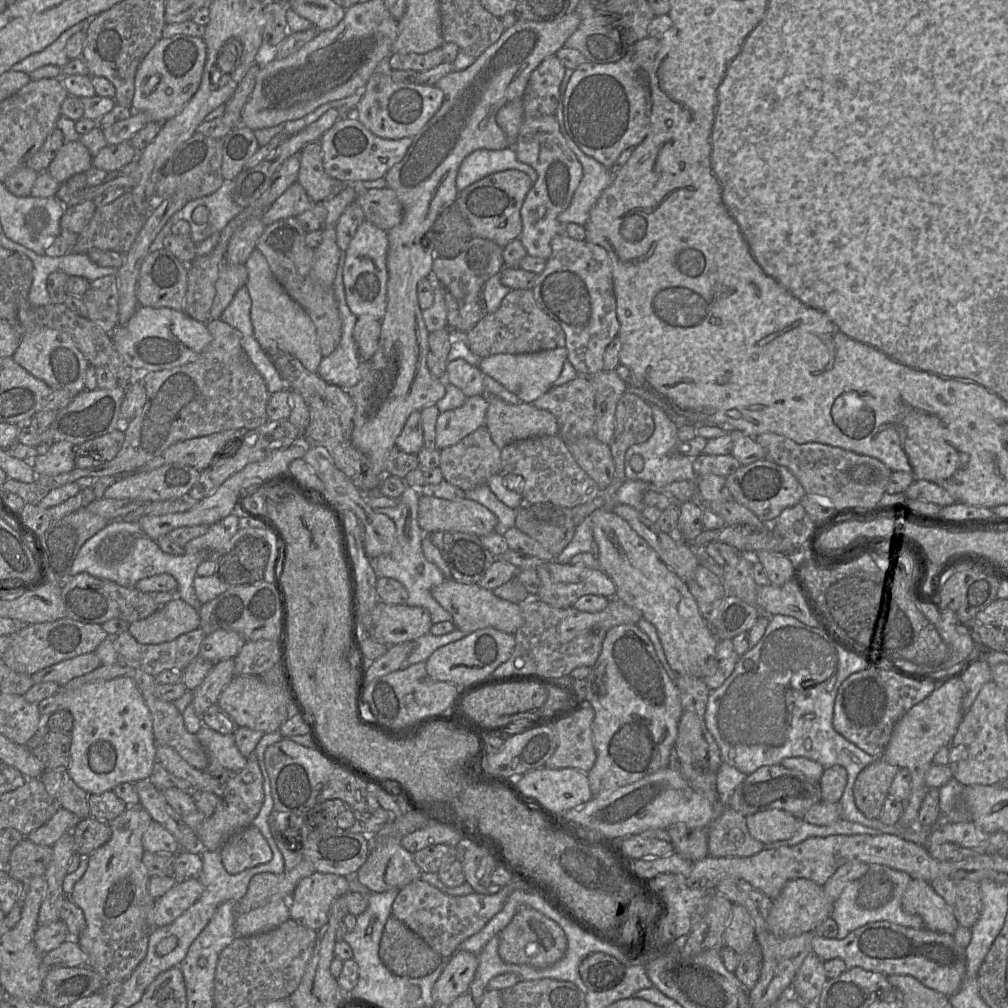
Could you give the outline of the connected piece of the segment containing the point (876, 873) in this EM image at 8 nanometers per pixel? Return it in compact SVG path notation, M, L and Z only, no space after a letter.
M871 865L863 878L863 886L858 895L859 905L866 909L883 906L893 892L893 884L884 874L883 866Z

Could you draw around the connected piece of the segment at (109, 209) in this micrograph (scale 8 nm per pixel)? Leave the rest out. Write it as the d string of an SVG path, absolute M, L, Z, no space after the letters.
M130 191L115 199L113 202L96 207L88 225L78 234L75 245L70 252L88 254L93 249L113 250L127 253L139 234L145 218L138 212Z

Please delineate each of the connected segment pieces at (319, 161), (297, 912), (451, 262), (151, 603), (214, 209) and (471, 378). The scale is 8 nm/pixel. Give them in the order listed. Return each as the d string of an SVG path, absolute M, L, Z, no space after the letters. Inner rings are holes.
M319 141L308 143L299 153L300 169L297 182L314 203L338 194L348 183L331 177L323 166L323 151Z
M316 871L297 884L290 899L290 918L317 931L327 921L333 901L348 891L346 877Z
M471 237L460 254L454 258L434 258L432 272L458 303L459 316L456 329L452 330L455 336L464 336L487 313L483 286L489 278L499 273L503 266L503 248L494 241L482 237Z
M111 580L102 581L104 590L119 606L120 619L128 624L148 617L159 608L149 593L122 587Z
M225 179L221 187L214 193L189 200L183 208L172 215L157 234L150 245L150 252L163 248L163 239L171 234L172 225L180 219L189 223L191 228L190 237L196 244L219 233L243 209L232 199L235 184L235 180ZM199 206L204 206L209 210L209 218L204 224L197 224L192 219L193 211Z
M464 359L450 361L446 366L446 382L459 388L466 397L484 395L484 375L478 367Z

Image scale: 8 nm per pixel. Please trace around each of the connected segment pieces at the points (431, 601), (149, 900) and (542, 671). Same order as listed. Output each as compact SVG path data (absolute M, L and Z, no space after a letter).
M406 485L399 503L395 507L374 510L389 517L396 526L396 542L390 554L372 559L372 567L378 578L392 578L400 582L408 592L406 605L421 607L429 611L432 624L452 622L452 616L431 595L431 590L445 580L442 572L429 562L422 551L422 540L427 535L418 523L418 505L421 493Z
M127 805L122 814L108 822L111 838L87 856L85 873L67 895L82 909L85 917L85 927L77 942L89 955L89 967L104 983L124 982L147 954L156 899L148 889L150 876L143 863L142 837L151 822L152 817L146 809Z
M610 598L606 608L600 612L581 612L573 607L554 608L538 599L529 599L520 603L520 610L524 619L523 625L514 633L515 647L511 657L491 674L499 678L512 674L536 673L543 676L561 678L568 676L571 671L579 667L593 667L600 656L603 640L607 632L618 625L636 625L642 618L641 613L618 600Z

